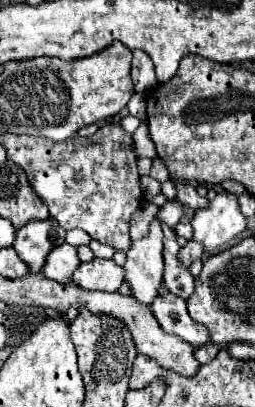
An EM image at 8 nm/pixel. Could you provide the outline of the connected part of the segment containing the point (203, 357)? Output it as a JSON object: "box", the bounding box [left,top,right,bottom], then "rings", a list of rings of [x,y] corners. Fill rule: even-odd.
{"box":[195,345,219,365],"rings":[[[201,345],[201,347],[197,347],[195,349],[195,359],[203,365],[203,363],[209,363],[215,355],[217,355],[217,351],[219,351],[219,347],[215,347],[215,345]]]}

